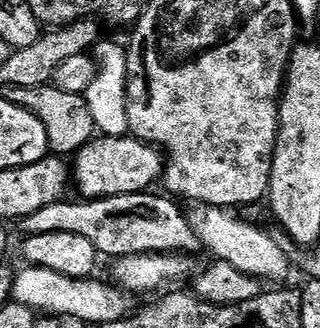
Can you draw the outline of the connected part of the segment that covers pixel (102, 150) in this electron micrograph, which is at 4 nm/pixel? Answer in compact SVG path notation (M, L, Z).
M97 135L89 144L75 153L74 184L80 187L79 195L90 200L100 200L104 196L121 196L135 192L149 191L152 183L159 181L166 167L165 157L155 144L146 144L135 136L120 137Z

